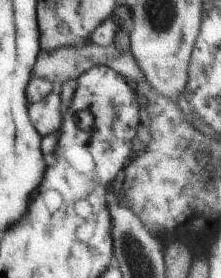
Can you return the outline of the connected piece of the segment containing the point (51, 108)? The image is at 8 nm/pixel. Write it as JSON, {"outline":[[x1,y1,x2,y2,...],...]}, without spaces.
{"outline":[[50,92,42,101,28,107,28,115,35,129,43,137,58,132,62,125,60,94]]}

